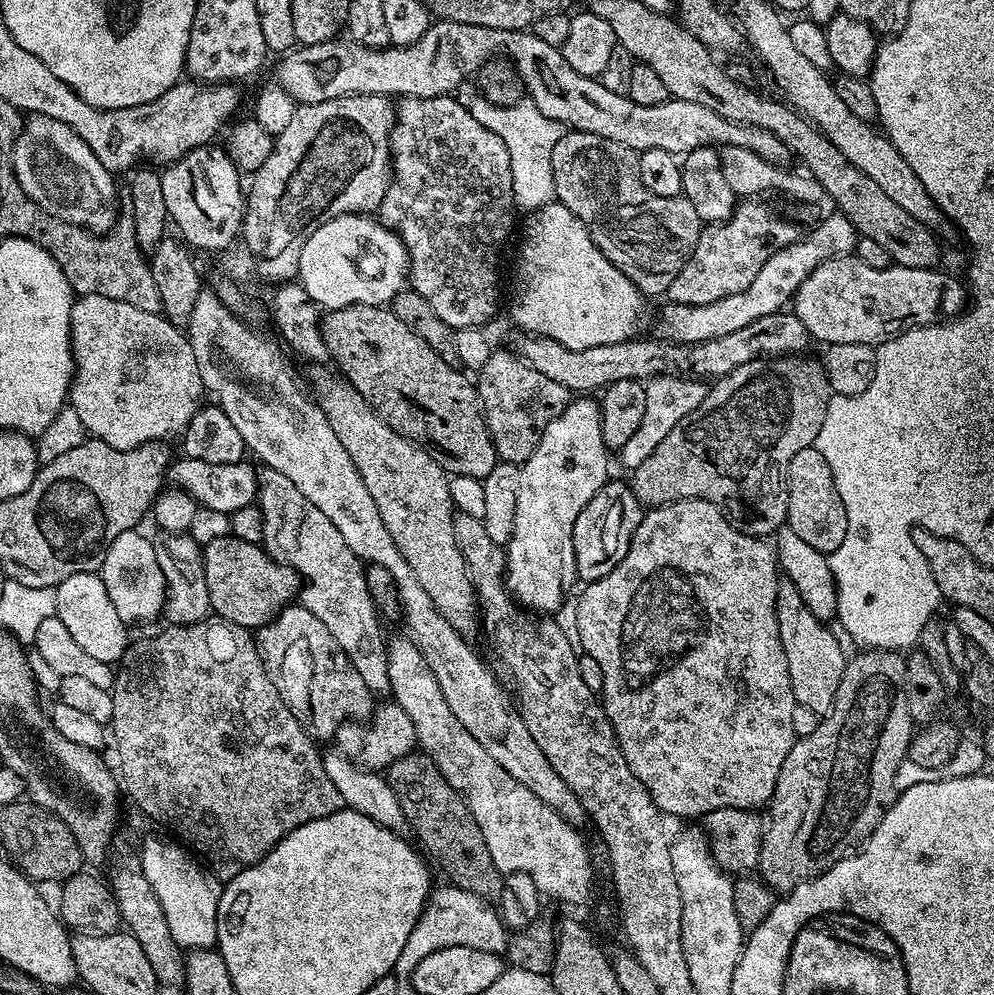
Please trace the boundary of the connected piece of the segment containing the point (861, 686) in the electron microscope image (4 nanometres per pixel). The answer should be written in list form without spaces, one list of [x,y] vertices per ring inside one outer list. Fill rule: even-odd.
[[[860,650],[856,657],[845,663],[842,682],[838,682],[838,694],[834,698],[830,711],[821,719],[812,734],[799,737],[796,745],[790,750],[790,754],[786,754],[786,762],[782,762],[782,770],[778,770],[778,780],[774,786],[772,799],[766,805],[768,820],[766,816],[763,821],[764,833],[760,843],[758,876],[772,889],[773,893],[787,894],[792,892],[799,884],[805,884],[807,880],[812,880],[815,876],[821,876],[823,872],[833,868],[845,856],[857,851],[864,841],[874,834],[874,830],[880,825],[882,818],[896,800],[898,791],[895,788],[894,778],[898,773],[899,764],[907,757],[908,747],[914,735],[914,721],[907,708],[906,700],[906,664],[905,657],[899,652]]]

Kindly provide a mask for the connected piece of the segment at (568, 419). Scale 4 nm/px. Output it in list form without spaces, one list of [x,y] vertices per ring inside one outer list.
[[[592,398],[573,399],[562,410],[560,416],[553,416],[540,436],[534,454],[519,469],[520,481],[514,488],[516,509],[514,510],[513,536],[506,545],[507,575],[509,579],[518,580],[514,590],[518,597],[523,598],[524,604],[536,614],[555,614],[566,599],[564,587],[571,580],[577,579],[576,559],[572,535],[574,522],[580,511],[598,494],[602,485],[609,483],[608,456],[610,449],[602,438],[602,422],[600,421],[601,405]]]

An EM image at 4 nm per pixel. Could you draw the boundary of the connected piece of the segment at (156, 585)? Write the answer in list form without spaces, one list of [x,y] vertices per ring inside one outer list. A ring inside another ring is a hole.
[[[140,530],[123,532],[110,542],[104,564],[98,573],[104,580],[106,594],[114,602],[114,610],[125,622],[152,620],[159,617],[166,607],[166,581],[164,568],[156,561],[156,548]]]

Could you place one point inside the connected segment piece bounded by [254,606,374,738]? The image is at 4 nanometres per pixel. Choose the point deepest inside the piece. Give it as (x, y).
(310, 671)

